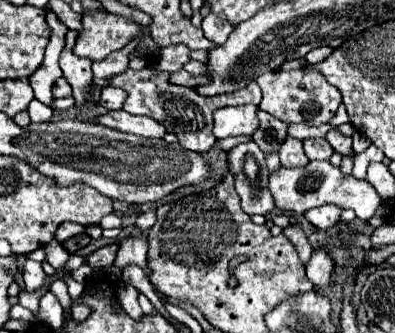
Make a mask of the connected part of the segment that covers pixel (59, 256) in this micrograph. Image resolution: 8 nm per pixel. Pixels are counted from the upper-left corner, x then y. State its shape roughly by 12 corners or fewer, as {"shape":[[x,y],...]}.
{"shape":[[56,239],[45,247],[46,261],[63,271],[69,253]]}

